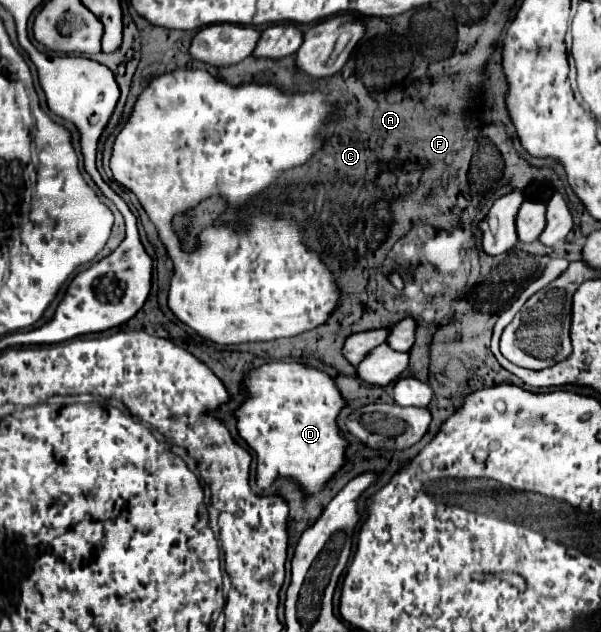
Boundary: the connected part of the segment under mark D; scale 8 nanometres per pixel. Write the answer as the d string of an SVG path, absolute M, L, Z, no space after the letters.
M277 360L251 370L243 384L249 398L237 412L237 430L239 436L257 452L257 484L261 488L269 488L277 476L291 476L303 486L305 492L317 492L339 472L347 448L347 442L339 436L335 424L339 408L345 406L335 382L325 372L309 368L305 363Z

